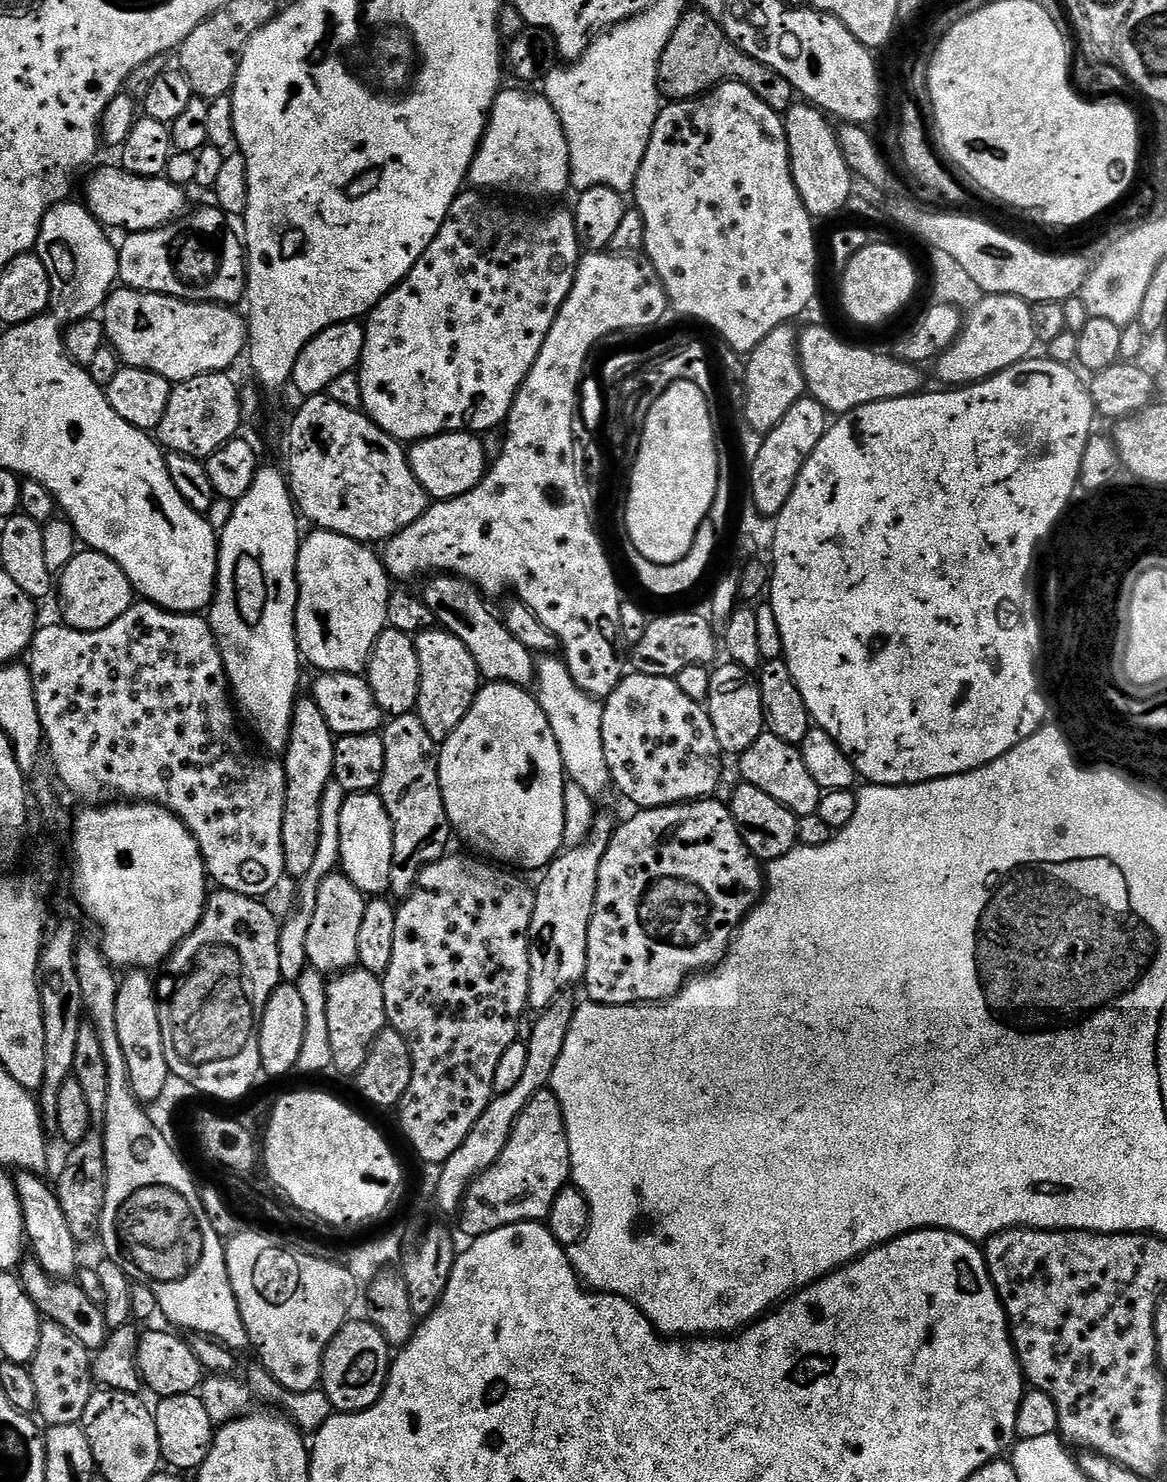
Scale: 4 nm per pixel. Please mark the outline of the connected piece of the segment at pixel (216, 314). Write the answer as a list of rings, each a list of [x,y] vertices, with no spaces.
[[[120,286],[108,295],[108,300],[102,309],[102,319],[107,343],[119,354],[121,361],[123,361],[127,367],[150,370],[154,374],[162,374],[162,378],[172,381],[173,384],[180,384],[183,380],[198,378],[202,374],[228,372],[229,369],[231,369],[231,364],[234,363],[239,356],[241,359],[241,357],[245,355],[248,342],[248,325],[245,317],[241,315],[241,313],[239,316],[236,311],[237,309],[235,307],[225,306],[223,304],[199,304],[197,300],[179,300],[173,296],[163,296],[162,294],[154,294],[153,292],[135,292],[132,288]]]

